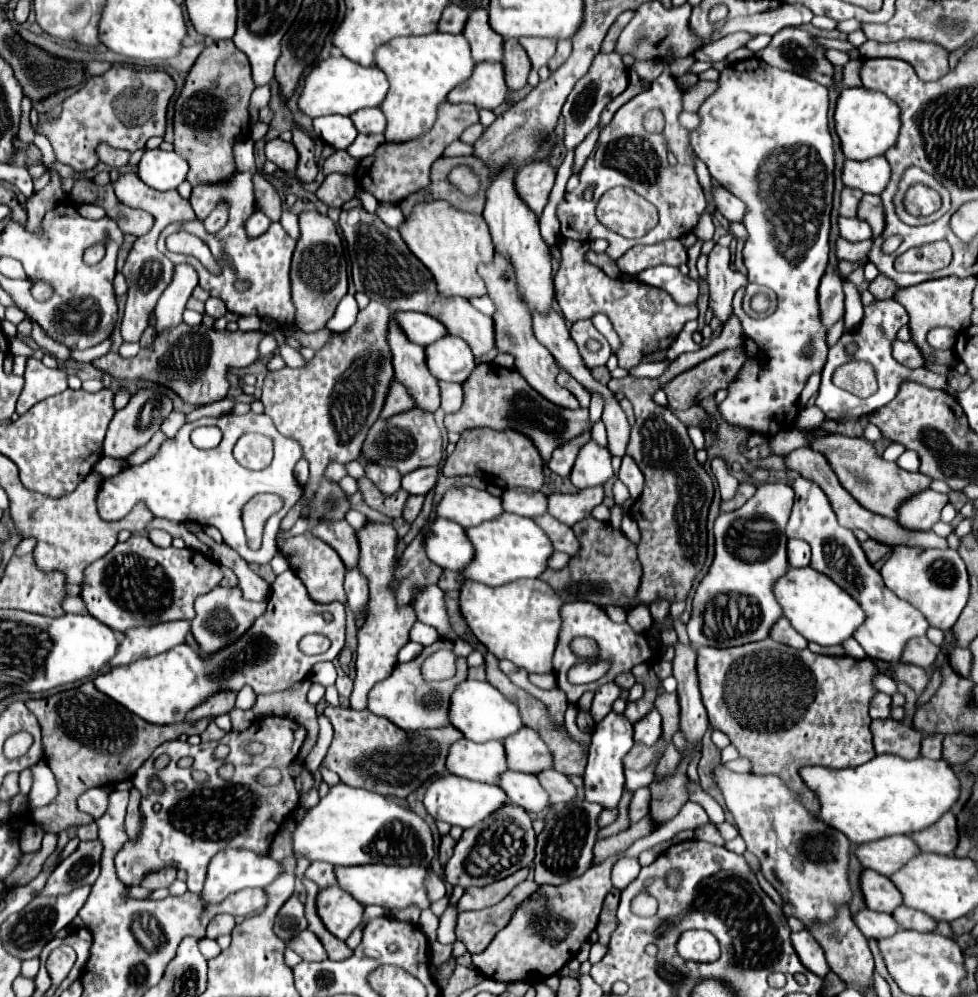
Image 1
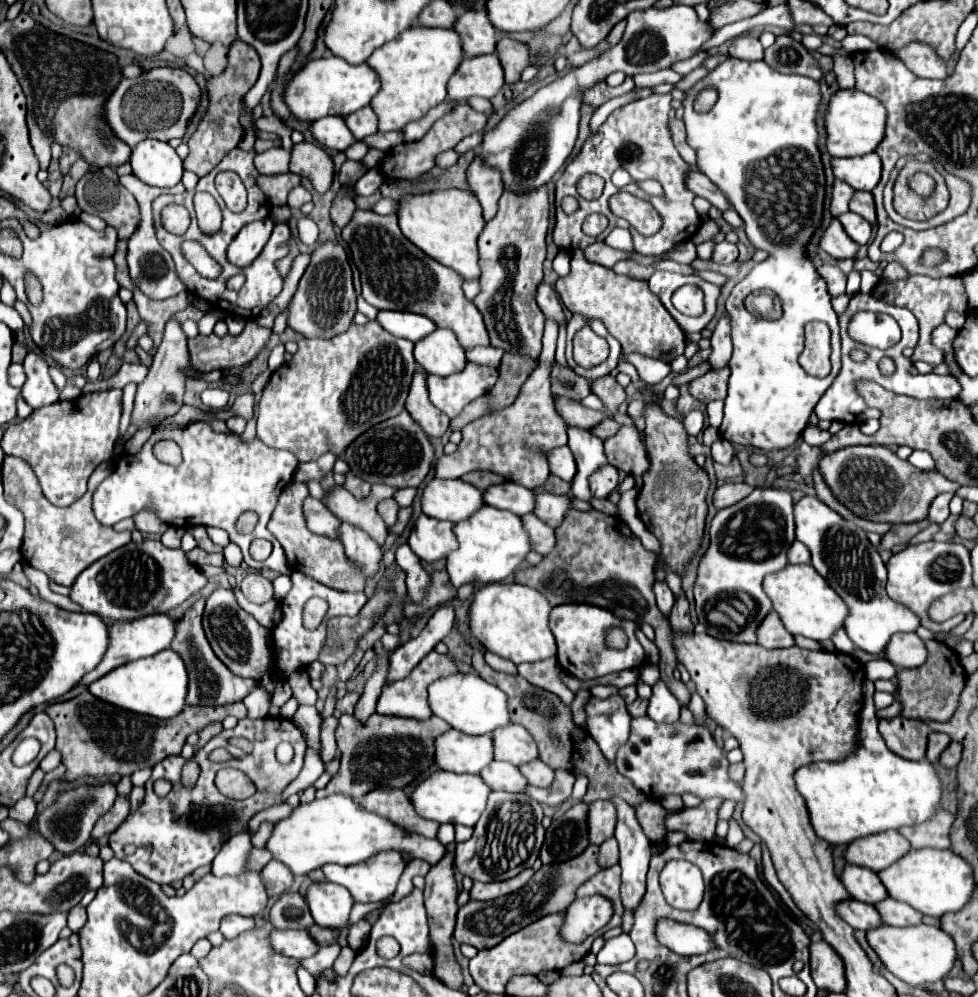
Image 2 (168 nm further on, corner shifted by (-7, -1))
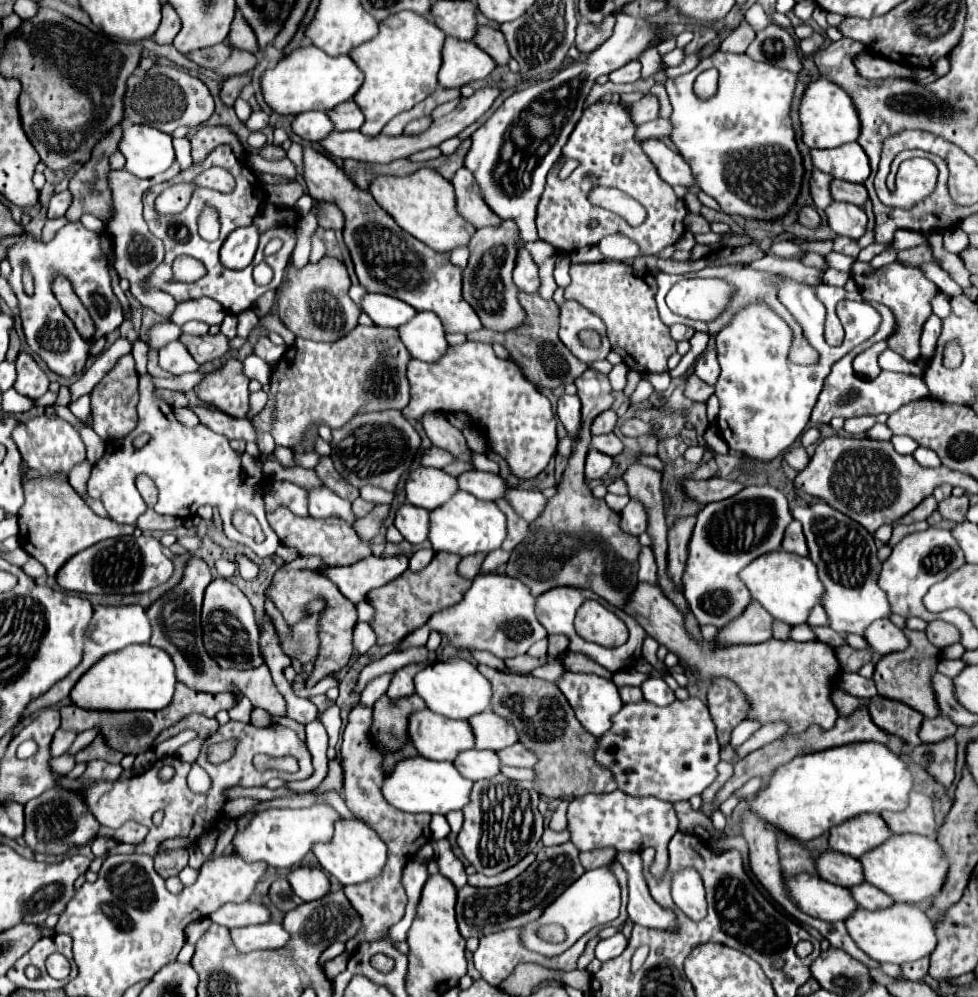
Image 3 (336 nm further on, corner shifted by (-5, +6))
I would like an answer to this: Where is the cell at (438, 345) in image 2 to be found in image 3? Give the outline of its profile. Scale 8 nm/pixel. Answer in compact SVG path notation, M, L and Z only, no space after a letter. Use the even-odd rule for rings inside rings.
M419 311L407 325L397 327L399 337L411 357L421 361L437 361L445 349L445 329L439 321L439 317L431 311Z

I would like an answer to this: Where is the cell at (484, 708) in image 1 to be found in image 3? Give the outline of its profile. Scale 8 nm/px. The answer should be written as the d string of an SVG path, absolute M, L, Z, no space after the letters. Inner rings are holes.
M451 659L451 661L437 661L427 665L413 677L415 693L425 701L425 705L445 717L451 719L469 719L485 709L491 709L491 683L477 671L477 667L465 659Z

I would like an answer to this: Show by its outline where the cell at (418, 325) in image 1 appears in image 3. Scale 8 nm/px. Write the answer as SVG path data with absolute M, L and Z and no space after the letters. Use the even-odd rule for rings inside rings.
M365 293L361 309L373 319L377 327L399 327L417 313L411 305L383 293Z

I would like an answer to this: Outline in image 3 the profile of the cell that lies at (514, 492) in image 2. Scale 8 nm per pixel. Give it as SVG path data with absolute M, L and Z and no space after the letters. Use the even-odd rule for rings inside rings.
M477 469L461 473L457 477L457 485L461 491L467 491L477 499L485 499L485 501L501 499L507 491L507 483L499 475L477 471Z

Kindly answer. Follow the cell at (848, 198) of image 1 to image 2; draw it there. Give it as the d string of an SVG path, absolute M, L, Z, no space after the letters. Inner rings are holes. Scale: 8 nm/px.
M837 180L833 186L833 198L831 198L831 214L833 216L841 216L845 212L849 212L849 200L853 198L853 188L849 188L849 184Z

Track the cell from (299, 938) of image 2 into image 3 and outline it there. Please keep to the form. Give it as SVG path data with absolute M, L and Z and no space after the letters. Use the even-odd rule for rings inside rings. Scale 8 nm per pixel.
M261 923L241 929L229 929L235 949L249 953L255 949L279 949L289 941L289 933L279 923Z

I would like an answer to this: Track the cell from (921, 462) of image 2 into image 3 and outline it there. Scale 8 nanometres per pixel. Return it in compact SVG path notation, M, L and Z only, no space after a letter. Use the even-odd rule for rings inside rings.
M919 447L919 449L915 449L913 457L915 457L915 459L919 461L919 465L923 465L923 467L939 467L939 465L941 465L939 457L935 457L935 451L931 451L931 449Z

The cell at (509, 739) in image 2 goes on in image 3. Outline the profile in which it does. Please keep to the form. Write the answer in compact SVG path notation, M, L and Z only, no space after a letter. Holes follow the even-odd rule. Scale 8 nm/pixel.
M491 709L471 717L469 725L471 725L471 731L475 733L477 749L497 751L519 741L515 727L507 719L495 715Z

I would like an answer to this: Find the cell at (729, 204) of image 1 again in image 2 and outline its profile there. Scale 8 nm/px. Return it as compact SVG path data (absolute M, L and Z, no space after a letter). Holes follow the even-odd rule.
M699 170L689 172L689 176L687 176L687 188L689 188L691 192L695 192L697 196L707 198L707 200L709 200L715 208L719 208L721 212L725 212L725 210L731 208L727 196L723 196L723 192L721 192L705 174L701 174Z

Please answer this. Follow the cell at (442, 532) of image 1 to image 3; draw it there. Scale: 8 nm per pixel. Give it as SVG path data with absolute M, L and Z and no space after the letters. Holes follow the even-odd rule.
M403 503L395 513L395 527L409 543L419 545L429 533L429 511L411 503Z

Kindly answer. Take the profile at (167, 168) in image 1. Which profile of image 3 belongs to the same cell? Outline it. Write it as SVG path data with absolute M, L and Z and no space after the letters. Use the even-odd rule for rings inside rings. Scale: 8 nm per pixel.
M143 125L123 129L119 151L127 161L125 169L141 179L151 179L163 173L175 161L171 135Z

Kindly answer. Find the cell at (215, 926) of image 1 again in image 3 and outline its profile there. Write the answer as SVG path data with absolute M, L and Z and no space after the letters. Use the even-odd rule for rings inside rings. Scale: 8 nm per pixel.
M245 901L245 903L227 903L221 905L215 913L211 913L211 921L223 925L227 929L245 927L253 923L267 923L271 917L269 909L259 901Z

